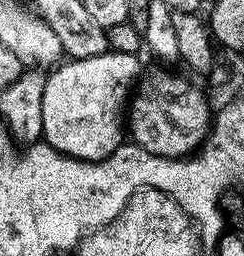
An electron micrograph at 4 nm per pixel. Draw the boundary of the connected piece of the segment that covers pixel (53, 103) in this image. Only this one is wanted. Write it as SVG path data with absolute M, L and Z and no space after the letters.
M115 50L105 51L99 56L68 59L54 67L48 73L44 84L42 139L70 158L83 159L85 162L99 162L105 159L124 143L125 109L131 85L140 77L142 68L135 55Z

